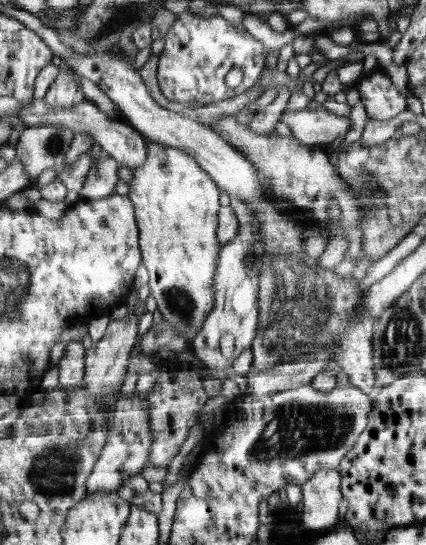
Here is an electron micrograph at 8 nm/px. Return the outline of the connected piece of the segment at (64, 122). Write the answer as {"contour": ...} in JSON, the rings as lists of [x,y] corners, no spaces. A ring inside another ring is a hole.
{"contour":[[[35,97],[32,101],[25,101],[19,113],[19,117],[26,128],[41,126],[55,126],[60,130],[72,130],[76,135],[83,137],[85,134],[93,136],[95,142],[102,147],[103,153],[113,157],[120,166],[125,166],[135,170],[143,166],[147,159],[147,142],[143,134],[135,129],[130,123],[125,121],[115,121],[106,116],[99,107],[89,100],[83,100],[76,107],[67,109],[54,109],[46,103],[45,98]]]}

